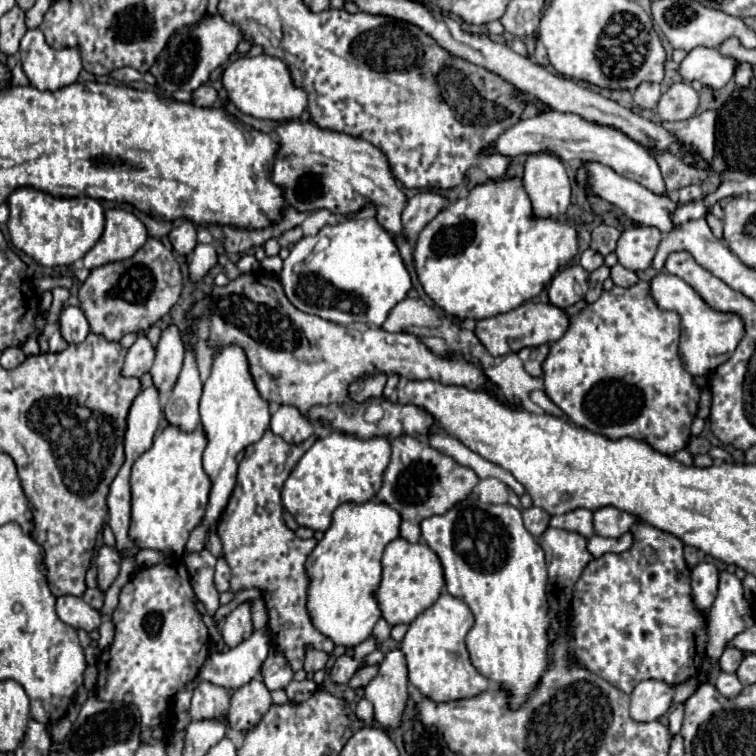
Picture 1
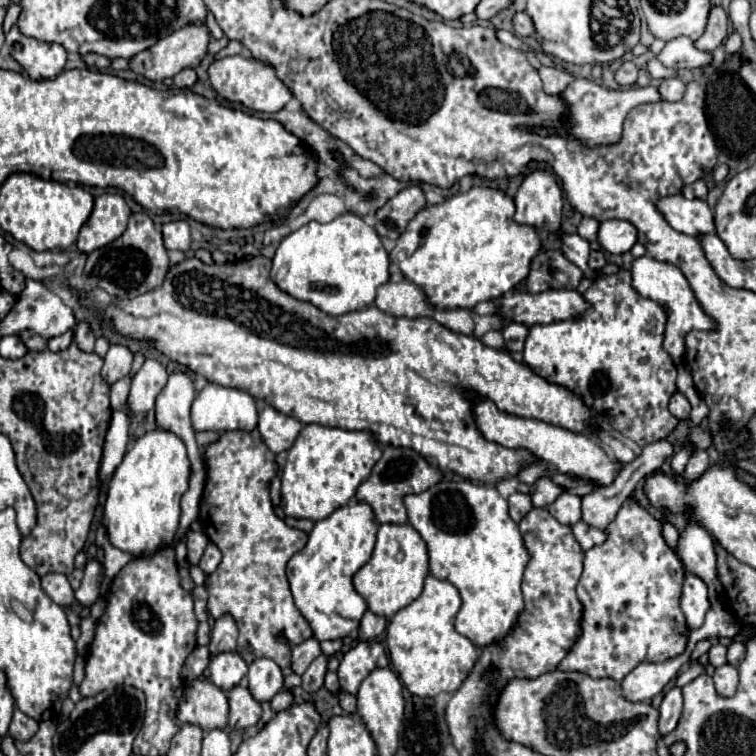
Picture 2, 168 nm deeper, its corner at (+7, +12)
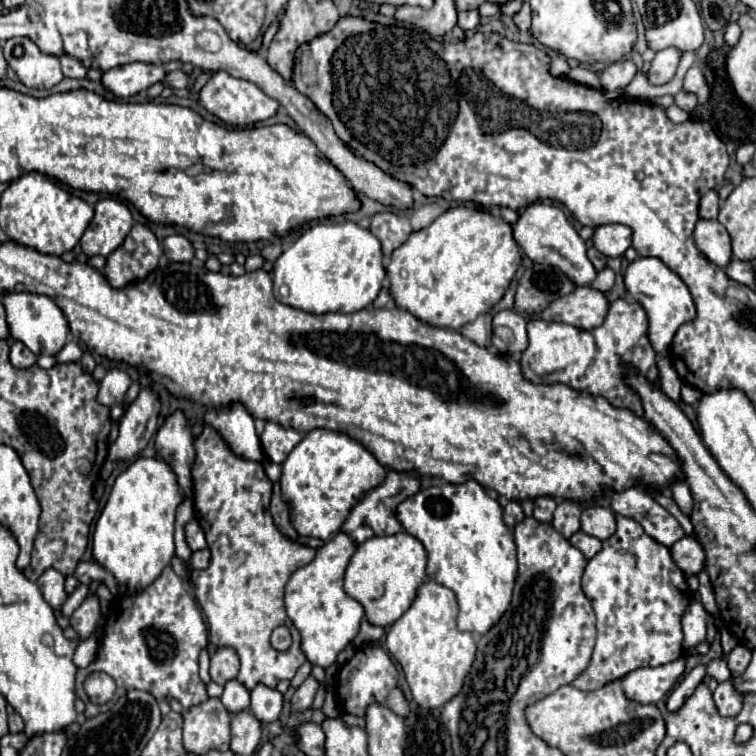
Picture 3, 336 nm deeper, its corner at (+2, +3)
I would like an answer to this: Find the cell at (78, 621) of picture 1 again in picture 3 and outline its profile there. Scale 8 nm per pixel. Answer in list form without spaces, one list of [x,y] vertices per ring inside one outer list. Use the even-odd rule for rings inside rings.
[[[48,569],[46,573],[42,573],[42,577],[36,581],[36,585],[40,587],[46,603],[54,611],[60,611],[64,601],[68,599],[68,593],[66,593],[66,587],[64,587],[64,575],[54,571],[54,569]]]

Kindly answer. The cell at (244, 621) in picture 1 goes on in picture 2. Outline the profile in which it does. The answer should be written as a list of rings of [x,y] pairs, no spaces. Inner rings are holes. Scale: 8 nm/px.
[[[223,616],[215,620],[211,642],[209,642],[209,656],[217,656],[217,652],[233,652],[237,646],[237,624],[231,616]]]

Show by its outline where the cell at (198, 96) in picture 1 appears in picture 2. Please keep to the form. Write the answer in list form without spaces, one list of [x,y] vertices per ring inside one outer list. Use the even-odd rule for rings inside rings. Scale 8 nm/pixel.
[[[185,68],[177,76],[173,76],[173,82],[175,82],[175,88],[189,88],[197,82],[197,74],[193,68]]]

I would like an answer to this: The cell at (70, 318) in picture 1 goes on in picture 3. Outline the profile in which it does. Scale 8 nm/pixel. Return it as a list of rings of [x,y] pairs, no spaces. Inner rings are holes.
[[[4,293],[2,303],[8,313],[8,329],[14,341],[22,341],[36,355],[56,355],[68,339],[68,321],[54,301],[38,293]]]

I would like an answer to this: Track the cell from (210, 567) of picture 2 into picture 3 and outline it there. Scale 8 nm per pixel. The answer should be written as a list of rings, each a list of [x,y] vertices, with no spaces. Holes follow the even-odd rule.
[[[196,551],[192,553],[192,569],[206,569],[210,565],[210,551]]]

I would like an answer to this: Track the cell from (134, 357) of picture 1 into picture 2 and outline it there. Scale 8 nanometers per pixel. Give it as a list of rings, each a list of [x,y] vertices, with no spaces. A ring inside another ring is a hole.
[[[121,344],[111,346],[109,352],[105,354],[105,364],[103,364],[103,370],[101,370],[101,378],[107,384],[115,384],[117,380],[121,380],[123,376],[129,374],[131,362],[133,362],[133,354],[127,346],[121,346]]]

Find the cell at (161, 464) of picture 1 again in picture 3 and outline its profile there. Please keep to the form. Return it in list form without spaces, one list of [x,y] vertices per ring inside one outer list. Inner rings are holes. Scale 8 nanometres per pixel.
[[[138,457],[134,463],[128,465],[126,471],[122,471],[116,477],[106,507],[102,509],[96,521],[92,541],[94,541],[94,559],[100,565],[104,565],[126,587],[124,591],[138,593],[144,587],[148,587],[174,557],[174,521],[176,521],[176,509],[182,501],[184,495],[180,491],[178,477],[172,465],[162,457]]]

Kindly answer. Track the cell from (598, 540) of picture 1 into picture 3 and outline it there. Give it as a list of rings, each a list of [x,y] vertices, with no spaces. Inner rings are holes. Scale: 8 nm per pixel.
[[[582,531],[574,533],[574,535],[570,537],[570,543],[572,543],[576,549],[580,549],[586,559],[592,559],[592,557],[602,549],[602,541],[600,541],[600,539],[596,539],[596,537],[592,537],[592,535],[586,535],[586,533],[582,533]]]

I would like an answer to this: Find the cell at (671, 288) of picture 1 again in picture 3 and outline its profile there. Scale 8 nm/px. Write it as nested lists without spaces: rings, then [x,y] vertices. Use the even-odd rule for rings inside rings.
[[[638,257],[636,261],[632,261],[626,269],[624,283],[626,283],[628,293],[648,313],[648,325],[650,325],[650,337],[648,339],[650,339],[654,351],[660,357],[668,357],[670,355],[670,343],[672,343],[676,331],[680,329],[680,325],[696,319],[696,307],[694,307],[694,301],[692,301],[692,295],[690,295],[686,283],[656,257]]]

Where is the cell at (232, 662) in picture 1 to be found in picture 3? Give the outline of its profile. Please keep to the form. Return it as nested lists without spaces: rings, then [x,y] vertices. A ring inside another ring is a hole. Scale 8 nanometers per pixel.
[[[230,679],[224,685],[224,693],[222,693],[222,703],[230,713],[238,713],[242,709],[248,709],[250,705],[250,691],[238,681],[238,679]]]

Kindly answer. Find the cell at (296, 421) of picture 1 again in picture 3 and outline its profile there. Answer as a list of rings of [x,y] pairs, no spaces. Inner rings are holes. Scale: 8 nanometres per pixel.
[[[266,423],[264,433],[260,435],[262,449],[274,463],[282,463],[288,457],[288,453],[298,445],[300,439],[302,435],[296,429],[284,429],[282,425],[276,423]]]

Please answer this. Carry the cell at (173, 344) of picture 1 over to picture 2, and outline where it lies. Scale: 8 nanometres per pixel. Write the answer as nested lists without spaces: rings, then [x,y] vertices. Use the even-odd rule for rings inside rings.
[[[145,360],[143,368],[131,380],[131,392],[127,400],[129,416],[147,414],[155,406],[155,398],[167,384],[167,370],[157,360]]]

